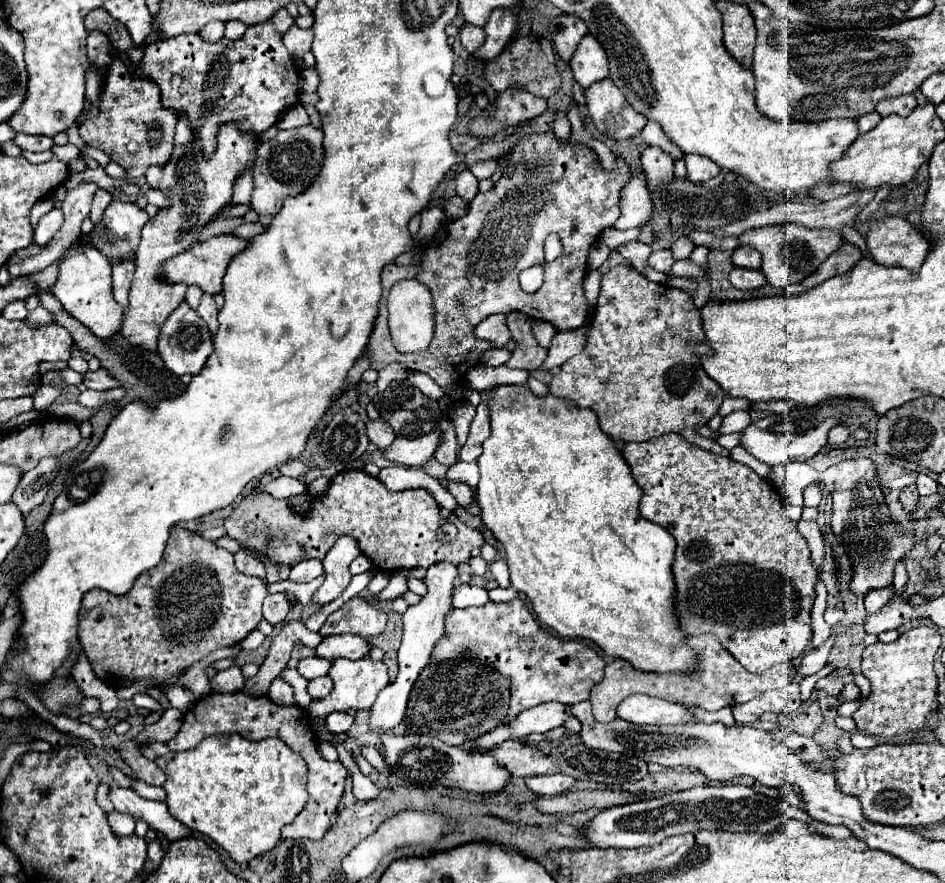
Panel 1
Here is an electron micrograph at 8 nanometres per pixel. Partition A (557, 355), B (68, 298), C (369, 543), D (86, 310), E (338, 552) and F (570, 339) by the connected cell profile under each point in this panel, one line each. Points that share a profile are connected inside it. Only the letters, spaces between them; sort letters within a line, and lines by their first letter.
A F
B D
C
E

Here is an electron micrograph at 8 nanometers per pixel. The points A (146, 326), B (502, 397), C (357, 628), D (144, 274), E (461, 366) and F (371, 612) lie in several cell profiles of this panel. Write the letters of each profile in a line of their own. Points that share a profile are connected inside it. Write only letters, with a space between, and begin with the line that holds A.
A D
B
C F
E

